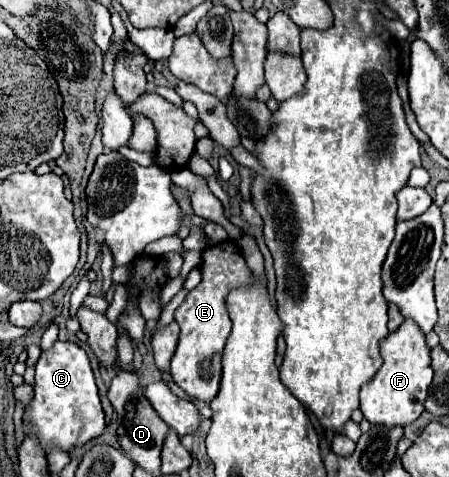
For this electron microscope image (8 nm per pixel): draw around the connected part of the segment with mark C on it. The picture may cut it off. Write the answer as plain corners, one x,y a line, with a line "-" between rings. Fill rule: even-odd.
56,341
52,349
44,351
36,363
34,375
34,397
22,417
24,437
38,437
44,453
50,449
70,451
76,445
84,445
98,437
106,429
104,409
98,399
98,387
90,361
76,343

